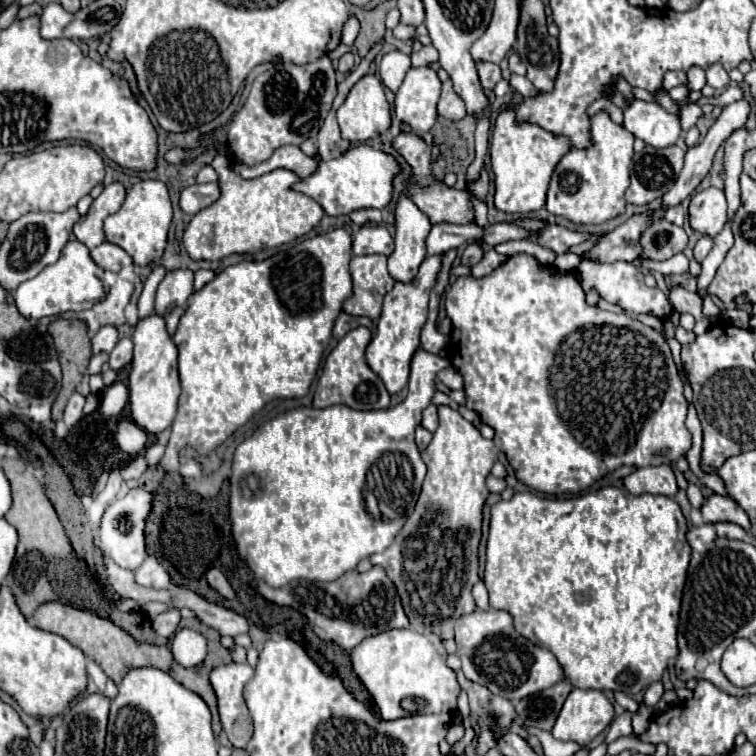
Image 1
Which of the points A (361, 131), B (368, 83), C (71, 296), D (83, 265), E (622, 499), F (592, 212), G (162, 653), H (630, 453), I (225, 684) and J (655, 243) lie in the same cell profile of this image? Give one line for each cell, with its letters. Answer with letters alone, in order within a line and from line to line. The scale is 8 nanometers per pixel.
A B
C D
E
F
G
H
I
J

